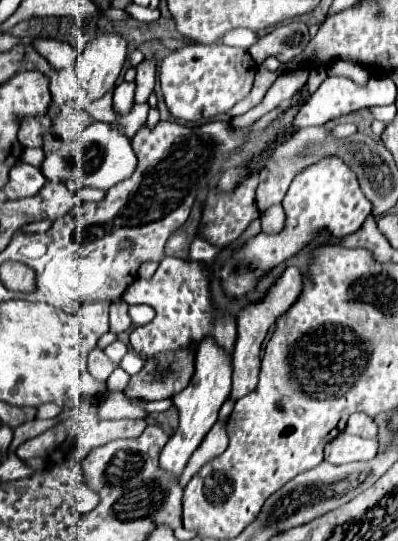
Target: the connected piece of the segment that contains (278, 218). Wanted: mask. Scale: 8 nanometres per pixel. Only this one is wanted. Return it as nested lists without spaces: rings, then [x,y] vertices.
[[[274,205],[270,207],[268,211],[264,211],[260,215],[260,221],[262,221],[262,231],[268,233],[268,235],[276,235],[284,229],[286,225],[286,213],[282,209],[282,205]]]

